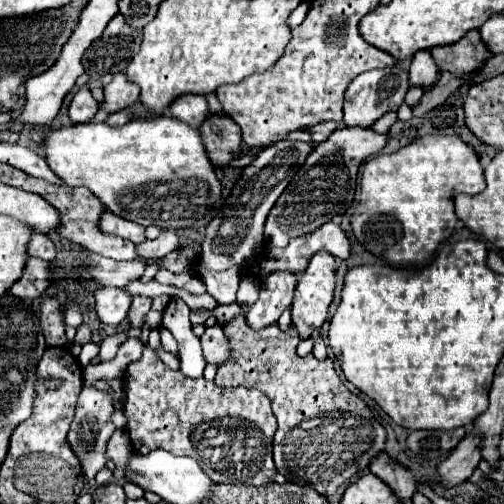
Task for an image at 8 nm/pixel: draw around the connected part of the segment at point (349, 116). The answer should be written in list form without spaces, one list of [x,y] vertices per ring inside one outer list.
[[[386,67],[380,71],[366,71],[358,75],[346,89],[344,97],[344,125],[346,127],[372,127],[384,113],[396,111],[408,91],[408,73],[402,67]]]

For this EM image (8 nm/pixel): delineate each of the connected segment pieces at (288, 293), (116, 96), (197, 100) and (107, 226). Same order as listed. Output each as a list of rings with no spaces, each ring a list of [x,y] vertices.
[[[274,271],[264,277],[258,301],[250,307],[246,319],[252,329],[264,329],[274,325],[278,317],[290,307],[298,275],[292,271]]]
[[[116,73],[112,81],[104,87],[104,97],[106,103],[102,105],[102,109],[106,109],[108,113],[116,113],[126,107],[132,107],[140,97],[140,89],[136,83],[128,81],[124,73]]]
[[[182,95],[178,97],[178,101],[172,101],[170,113],[178,121],[184,121],[186,125],[192,125],[194,129],[198,129],[210,111],[204,95]]]
[[[110,211],[102,213],[100,229],[106,233],[112,233],[112,235],[120,235],[124,239],[130,239],[132,243],[140,243],[144,239],[144,227],[142,225],[136,225],[136,223],[122,219],[122,217],[110,215]]]

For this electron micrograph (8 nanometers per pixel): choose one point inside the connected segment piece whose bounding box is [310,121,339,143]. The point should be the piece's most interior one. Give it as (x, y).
(323, 133)

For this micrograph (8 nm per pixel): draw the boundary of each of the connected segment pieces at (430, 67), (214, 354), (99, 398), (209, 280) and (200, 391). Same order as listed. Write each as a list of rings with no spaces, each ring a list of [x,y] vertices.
[[[418,51],[410,65],[410,83],[418,87],[430,87],[436,83],[436,77],[440,75],[438,65],[430,57],[430,51]]]
[[[212,325],[204,331],[204,335],[200,337],[202,339],[202,351],[204,351],[204,357],[208,363],[214,363],[214,365],[222,365],[230,359],[230,341],[228,337],[224,335],[224,329],[222,325]]]
[[[82,387],[78,405],[76,405],[76,415],[74,415],[70,433],[68,433],[68,441],[70,441],[70,447],[74,447],[74,453],[78,455],[80,463],[82,463],[82,471],[84,471],[86,479],[94,479],[96,473],[100,469],[104,469],[104,465],[108,461],[106,443],[116,429],[112,423],[112,413],[114,413],[114,403],[108,393],[104,393],[96,387]]]
[[[228,269],[222,273],[206,273],[200,271],[202,281],[206,283],[208,293],[218,301],[218,303],[234,303],[236,301],[236,291],[238,291],[238,281],[240,281],[240,269]]]
[[[146,345],[144,355],[126,369],[124,415],[128,417],[128,433],[136,453],[164,449],[178,457],[192,457],[214,483],[260,487],[274,481],[276,467],[272,461],[272,437],[276,431],[276,417],[272,413],[270,399],[258,389],[224,389],[214,385],[214,381],[206,381],[204,377],[190,379],[182,375],[182,371],[172,371],[166,367],[158,353]]]

